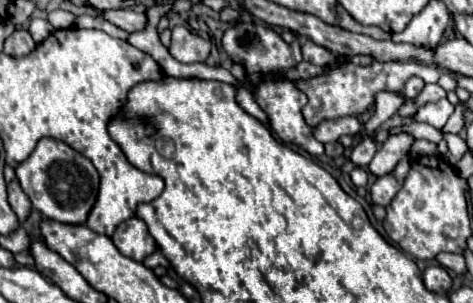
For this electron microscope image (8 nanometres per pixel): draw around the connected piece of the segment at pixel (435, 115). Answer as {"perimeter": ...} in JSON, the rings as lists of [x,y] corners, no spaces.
{"perimeter":[[[440,99],[436,103],[426,103],[424,107],[420,107],[414,115],[416,121],[424,121],[436,129],[442,129],[448,121],[448,117],[454,113],[454,105],[448,99]]]}

